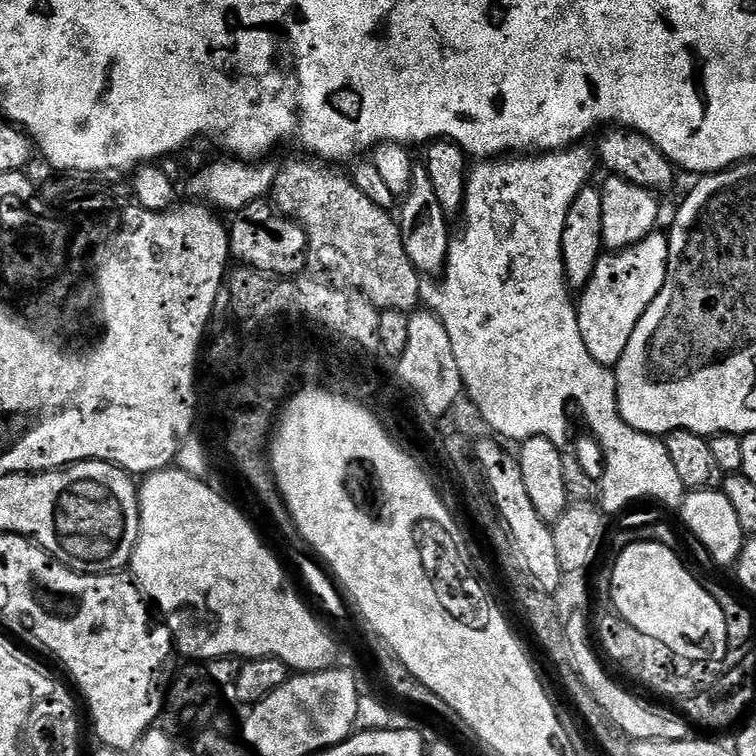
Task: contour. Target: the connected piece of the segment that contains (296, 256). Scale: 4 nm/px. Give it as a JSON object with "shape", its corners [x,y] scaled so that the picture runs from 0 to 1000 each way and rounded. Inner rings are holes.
{"shape":[[[353,263],[331,267],[331,272],[311,282],[306,291],[302,302],[302,327],[308,345],[360,368],[392,368],[401,361],[397,360],[401,354],[409,353],[407,316],[399,299],[366,280]]]}

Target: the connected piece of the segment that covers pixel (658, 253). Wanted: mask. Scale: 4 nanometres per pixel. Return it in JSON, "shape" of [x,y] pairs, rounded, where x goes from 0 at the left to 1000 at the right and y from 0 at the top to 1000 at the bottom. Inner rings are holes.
{"shape":[[[877,306],[861,307],[849,320],[820,333],[795,337],[783,370],[766,388],[762,409],[770,452],[775,452],[775,463],[780,463],[791,480],[813,484],[819,479],[833,452],[833,442],[839,442],[839,431],[849,426],[849,415],[870,394],[882,366],[884,315]]]}

